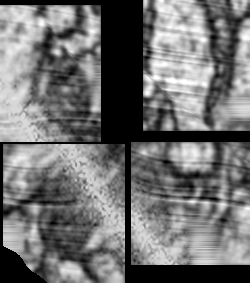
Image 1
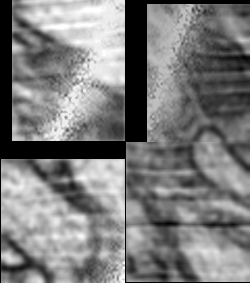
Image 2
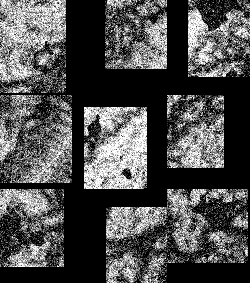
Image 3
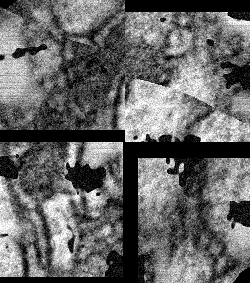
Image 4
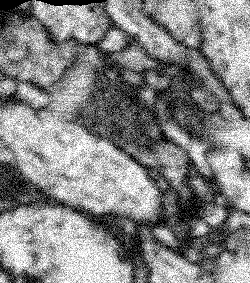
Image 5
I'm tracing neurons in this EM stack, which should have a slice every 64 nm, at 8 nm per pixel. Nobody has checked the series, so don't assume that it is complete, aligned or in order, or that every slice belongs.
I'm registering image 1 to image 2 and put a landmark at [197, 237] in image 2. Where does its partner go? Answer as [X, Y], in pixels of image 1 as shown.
[177, 19]

